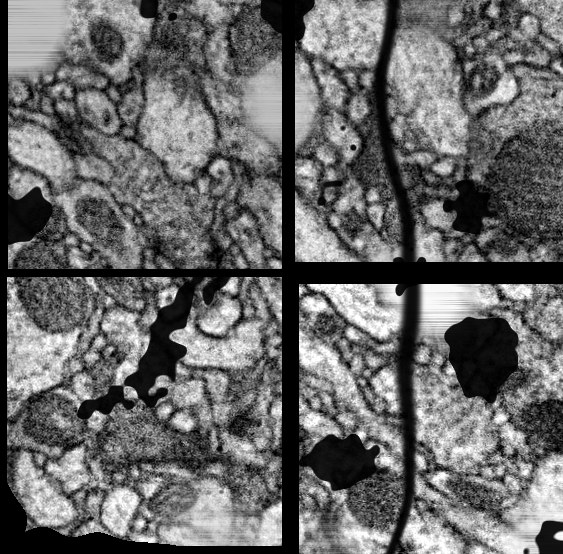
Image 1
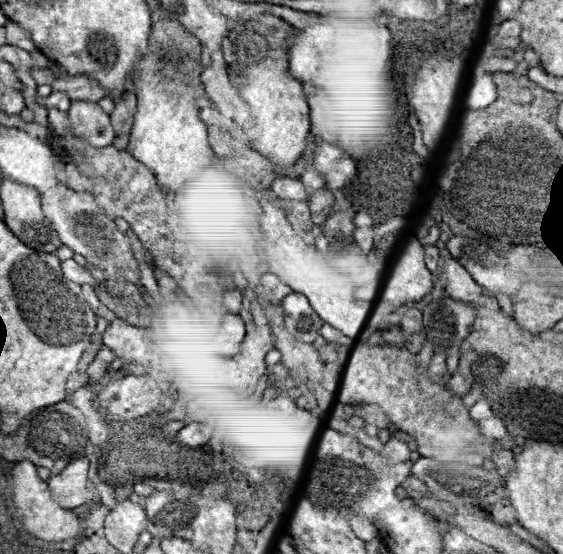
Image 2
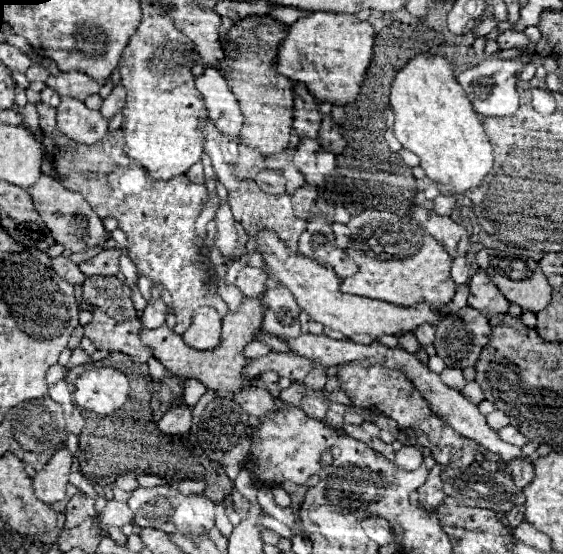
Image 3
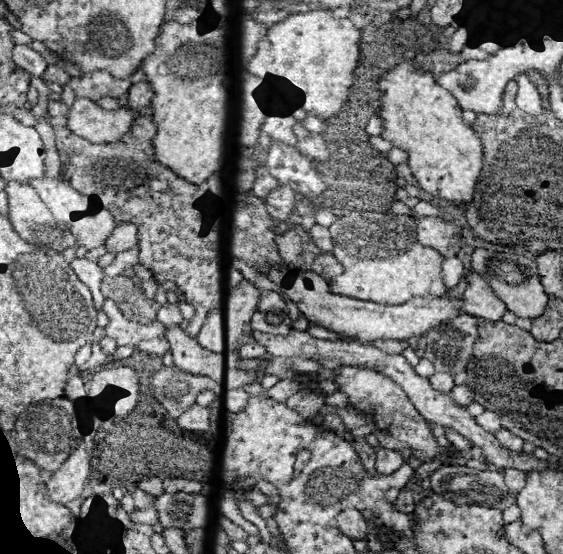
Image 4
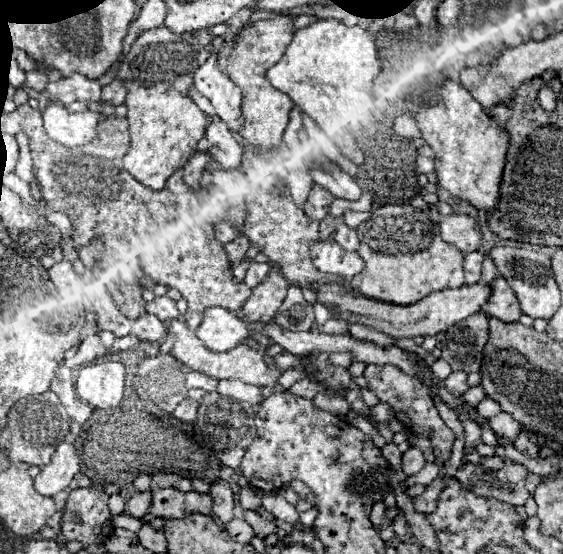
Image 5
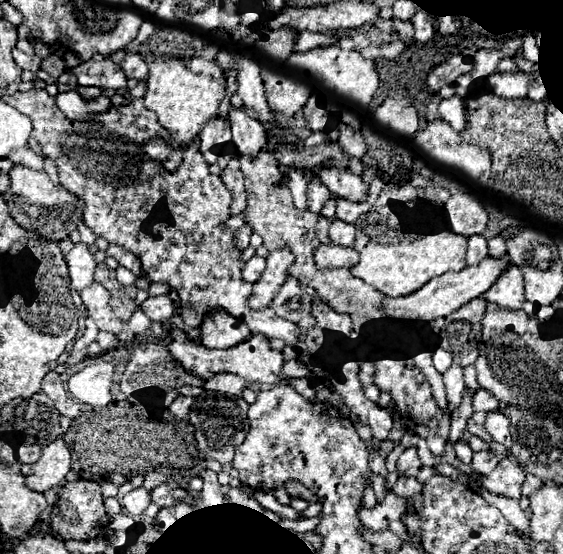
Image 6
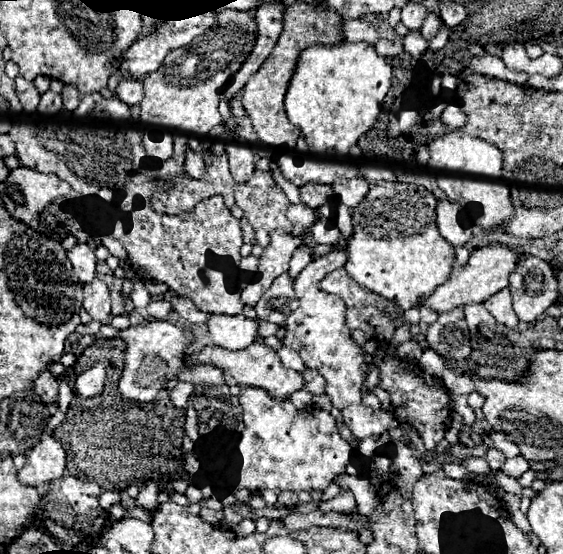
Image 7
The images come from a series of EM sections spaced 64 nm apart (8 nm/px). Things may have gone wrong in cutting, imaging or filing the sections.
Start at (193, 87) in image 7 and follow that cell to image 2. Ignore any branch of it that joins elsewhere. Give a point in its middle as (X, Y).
(166, 134)

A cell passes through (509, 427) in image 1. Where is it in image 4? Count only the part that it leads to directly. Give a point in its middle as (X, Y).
(512, 443)

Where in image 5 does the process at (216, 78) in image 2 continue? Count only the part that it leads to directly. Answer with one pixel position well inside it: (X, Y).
(225, 149)

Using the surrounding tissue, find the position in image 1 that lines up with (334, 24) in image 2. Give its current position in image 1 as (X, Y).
(342, 2)

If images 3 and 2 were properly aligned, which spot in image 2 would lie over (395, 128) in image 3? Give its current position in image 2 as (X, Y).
(423, 139)

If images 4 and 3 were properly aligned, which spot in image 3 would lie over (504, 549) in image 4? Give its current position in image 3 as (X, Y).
(513, 549)

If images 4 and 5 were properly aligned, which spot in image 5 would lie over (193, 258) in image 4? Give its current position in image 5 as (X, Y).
(179, 249)

